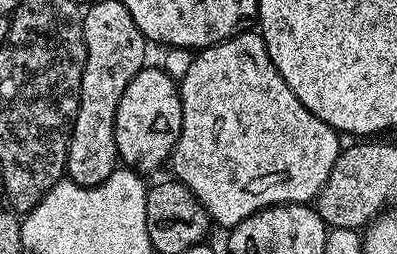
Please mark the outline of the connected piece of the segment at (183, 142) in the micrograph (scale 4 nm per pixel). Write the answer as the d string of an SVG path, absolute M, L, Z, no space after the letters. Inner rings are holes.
M245 29L233 39L216 43L213 47L203 48L197 55L200 56L185 69L184 80L181 78L178 83L182 101L182 129L172 150L170 168L172 167L173 172L171 171L171 174L179 182L187 185L194 193L194 197L198 197L200 204L208 210L209 220L215 226L217 223L218 226L225 227L225 229L237 227L243 219L248 219L255 211L263 211L266 207L286 203L311 204L315 200L316 194L322 189L326 177L330 177L330 169L334 169L334 161L340 156L341 136L330 125L326 125L326 121L314 117L314 113L310 113L310 109L306 109L306 105L302 105L302 101L298 101L298 97L294 97L290 85L286 85L286 81L282 81L274 61L270 61L266 41L255 30Z

